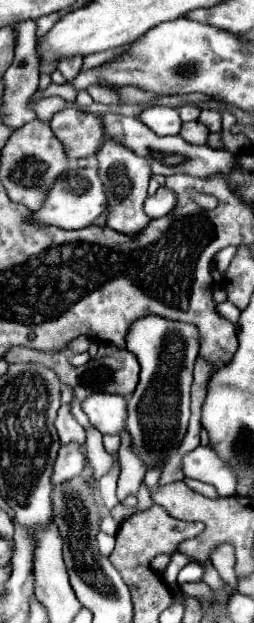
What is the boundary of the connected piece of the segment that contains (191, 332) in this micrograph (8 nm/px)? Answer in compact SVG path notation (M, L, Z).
M148 314L148 316L134 320L134 324L128 328L126 348L138 358L142 372L140 372L140 382L132 394L132 400L128 402L128 424L126 426L132 436L132 446L134 446L136 454L144 460L146 468L160 464L164 460L166 452L176 448L186 434L188 418L190 418L192 362L198 356L198 346L200 346L200 332L194 324L188 324L188 322L176 322L176 320Z

